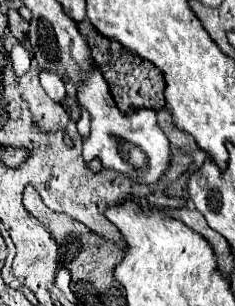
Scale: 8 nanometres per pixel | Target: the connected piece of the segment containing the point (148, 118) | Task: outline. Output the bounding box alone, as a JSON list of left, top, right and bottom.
[76,58,170,184]

